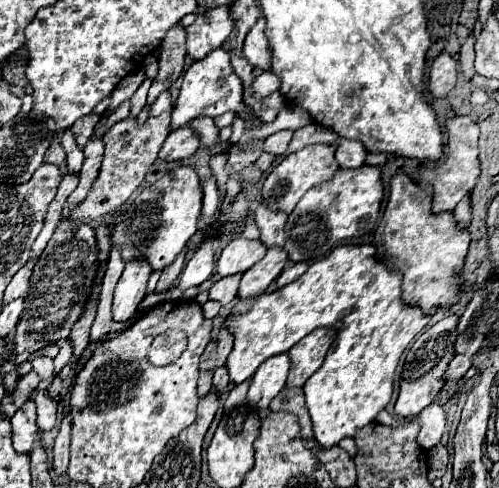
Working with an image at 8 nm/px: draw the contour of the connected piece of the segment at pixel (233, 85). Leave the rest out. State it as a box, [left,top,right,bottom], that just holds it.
[169,47,261,131]

